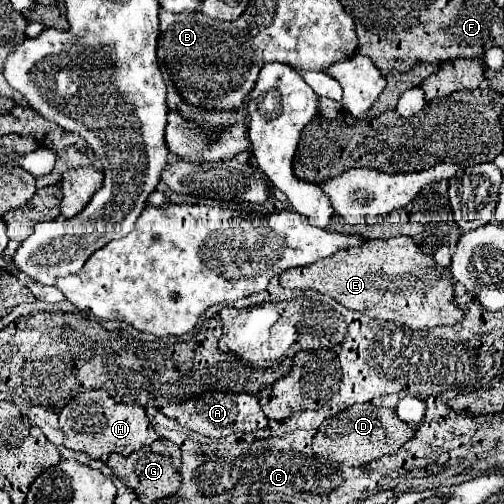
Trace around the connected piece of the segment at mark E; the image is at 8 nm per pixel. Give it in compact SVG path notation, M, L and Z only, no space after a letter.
M410 236L370 240L360 248L342 250L306 268L286 270L280 276L280 286L318 290L346 308L360 310L372 318L400 322L416 330L452 326L464 316L462 308L454 304L450 270L438 266L432 256L422 254Z

